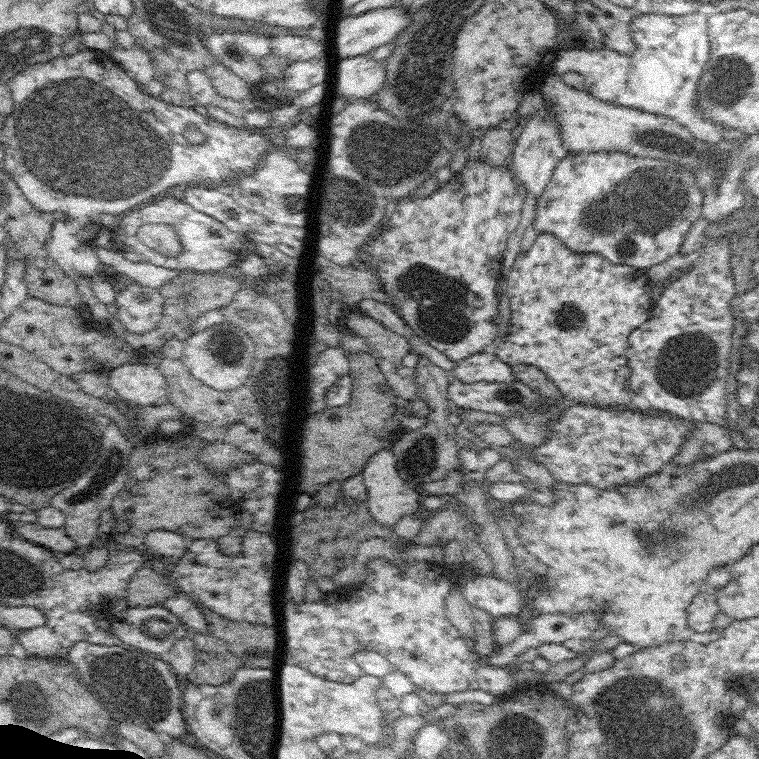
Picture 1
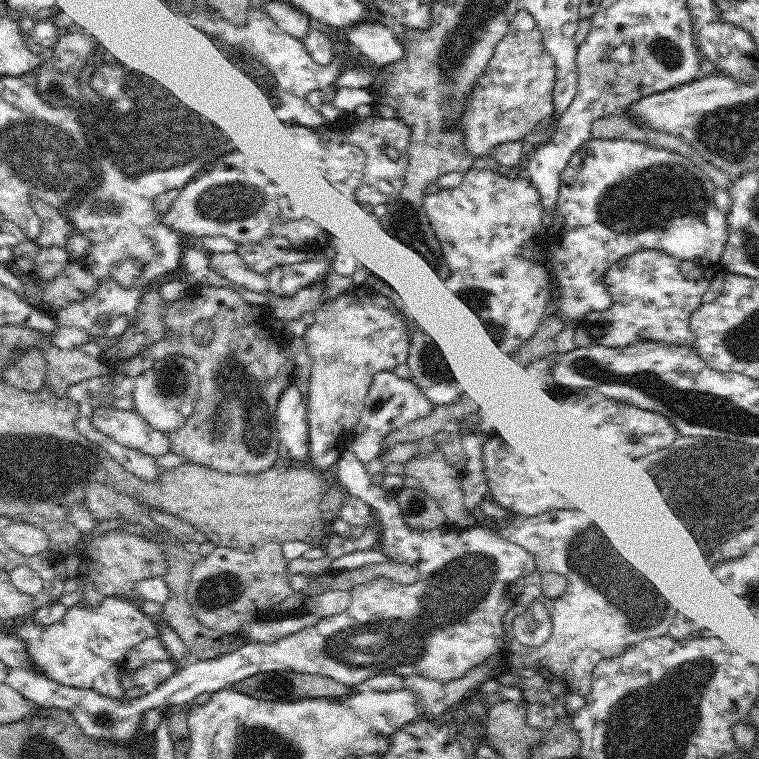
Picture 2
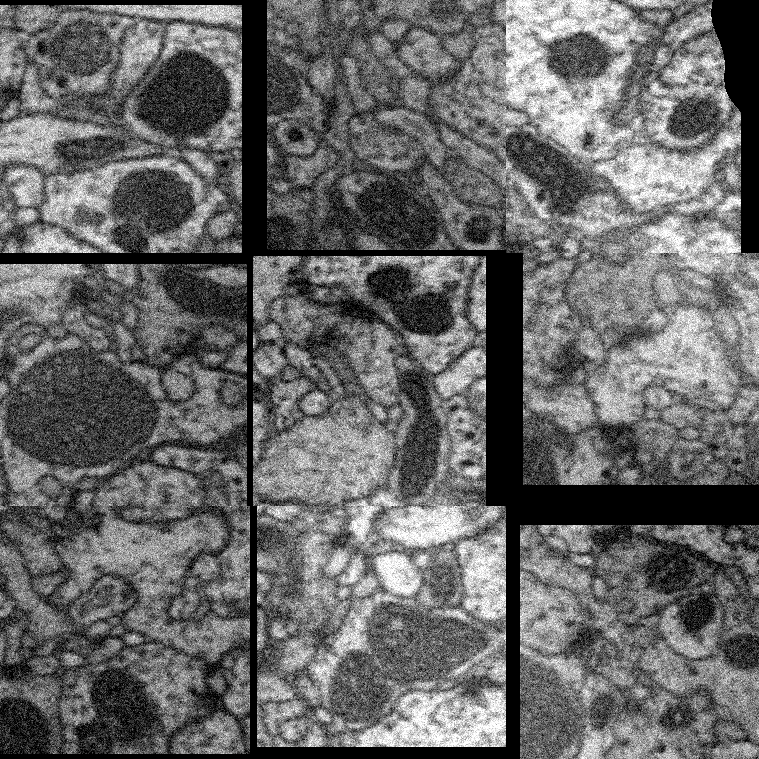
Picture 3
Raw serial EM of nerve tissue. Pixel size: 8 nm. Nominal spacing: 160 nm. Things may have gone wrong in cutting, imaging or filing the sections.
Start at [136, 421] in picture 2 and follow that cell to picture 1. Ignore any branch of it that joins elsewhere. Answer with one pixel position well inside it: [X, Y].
[140, 384]

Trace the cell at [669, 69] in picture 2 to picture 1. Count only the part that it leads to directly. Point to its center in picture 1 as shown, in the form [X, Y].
[662, 77]

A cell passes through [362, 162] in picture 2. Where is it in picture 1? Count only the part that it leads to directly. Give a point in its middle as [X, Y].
[284, 196]

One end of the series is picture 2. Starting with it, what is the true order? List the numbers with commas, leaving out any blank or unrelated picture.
2, 1, 3

